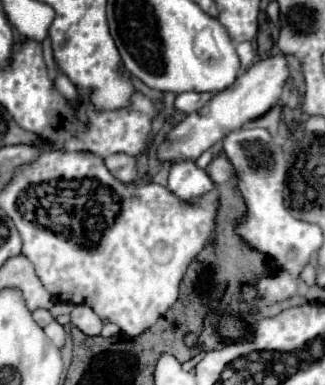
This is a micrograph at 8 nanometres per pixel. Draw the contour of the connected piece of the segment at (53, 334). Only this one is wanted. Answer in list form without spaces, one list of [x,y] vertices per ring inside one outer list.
[[[51,321],[51,323],[45,325],[43,329],[45,329],[47,337],[55,343],[55,347],[57,347],[57,349],[63,349],[63,345],[65,345],[65,329],[63,329],[63,325],[57,323],[57,321]]]

